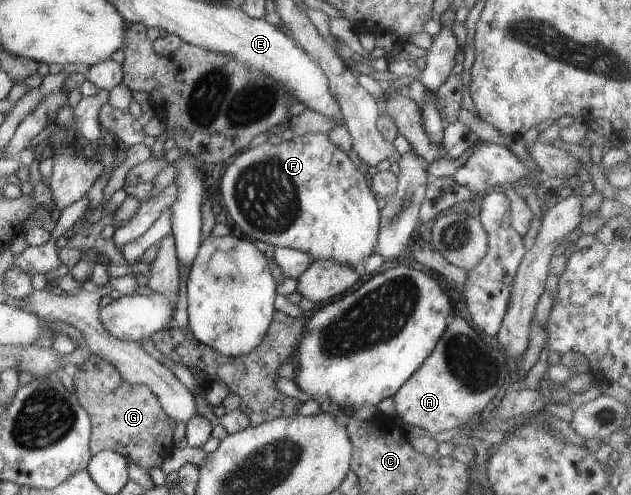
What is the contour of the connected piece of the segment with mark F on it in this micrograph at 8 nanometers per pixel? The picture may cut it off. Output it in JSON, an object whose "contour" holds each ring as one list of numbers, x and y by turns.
{"contour":[[318,133,313,135,304,135,301,137,294,136,291,140,282,141,278,146,272,145,268,140,254,148,248,148,240,151,234,162,228,165,224,170,224,176,220,178,220,196,223,196,223,206,230,213,231,219,234,220,236,226,240,226,240,230,251,239,260,245,272,245,275,247,288,247,299,250,303,253,308,253,314,260,324,259,334,261,341,265,346,265,356,269,356,272,361,277,366,274,365,260,372,254,377,252,379,245,379,222,381,217,381,209,377,196,369,187,369,176,362,173,348,157,346,152,340,146,334,146,327,137,326,133]]}

